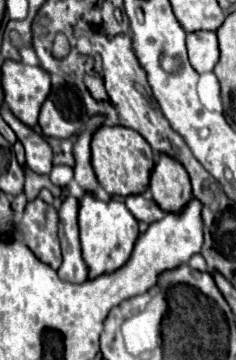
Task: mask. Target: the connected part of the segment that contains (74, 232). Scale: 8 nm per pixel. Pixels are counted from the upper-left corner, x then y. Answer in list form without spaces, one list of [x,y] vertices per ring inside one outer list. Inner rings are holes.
[[[68,196],[60,208],[60,246],[64,262],[58,268],[58,276],[66,282],[86,280],[86,264],[82,260],[80,238],[78,238],[78,208],[80,202],[74,196]]]

